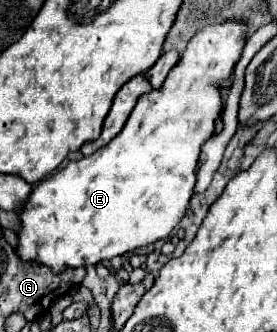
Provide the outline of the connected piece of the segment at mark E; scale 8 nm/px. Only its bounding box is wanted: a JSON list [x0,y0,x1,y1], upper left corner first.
[18,22,244,274]

